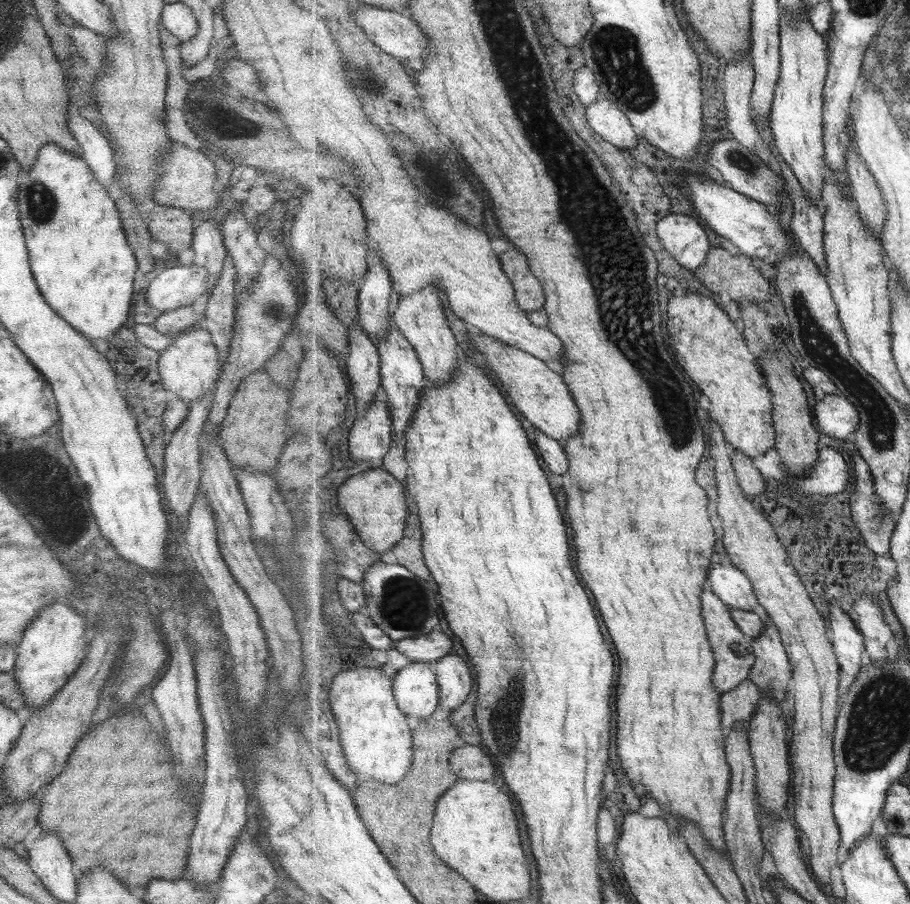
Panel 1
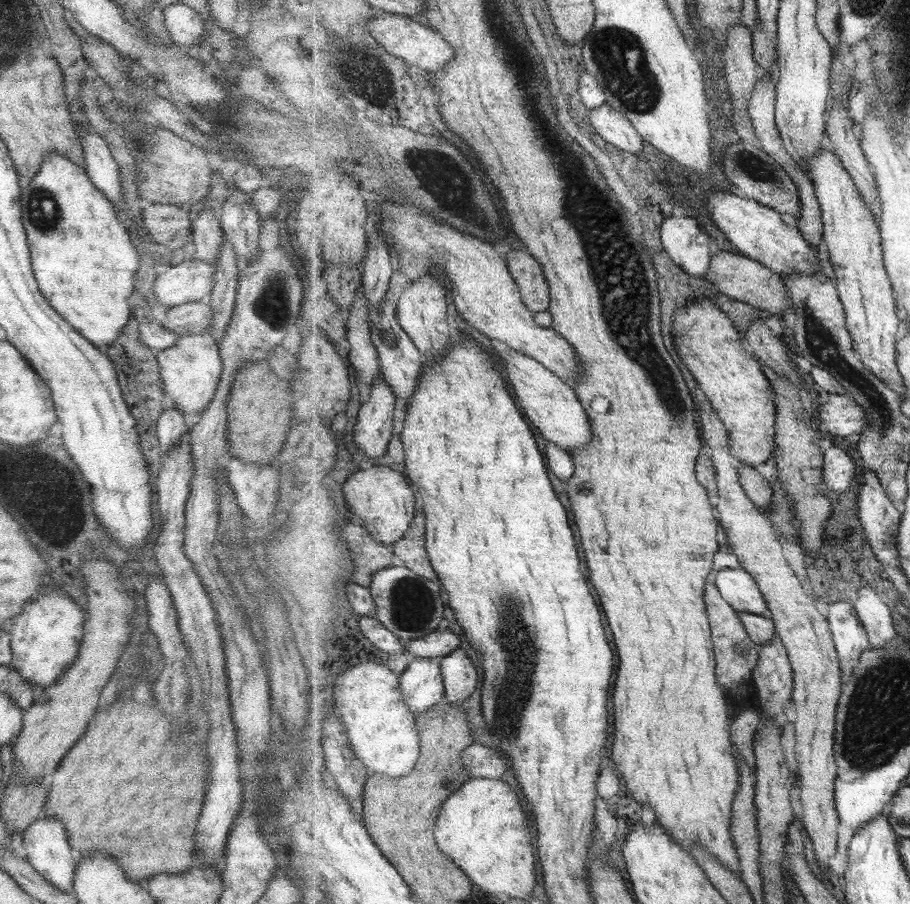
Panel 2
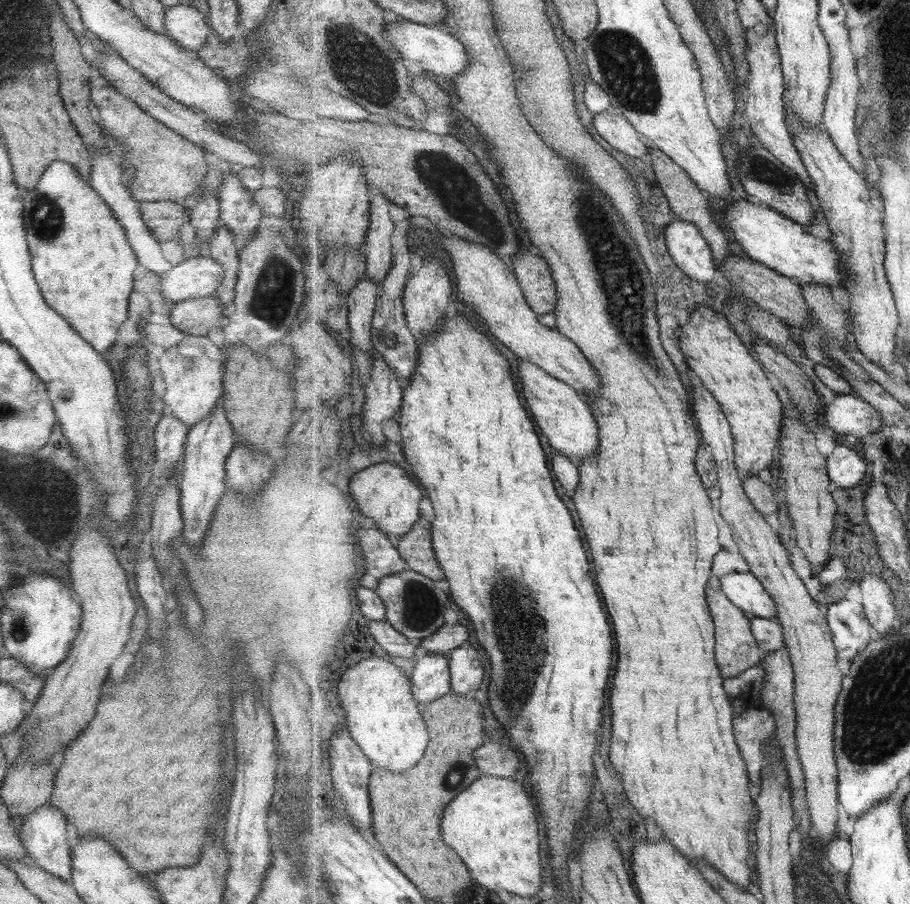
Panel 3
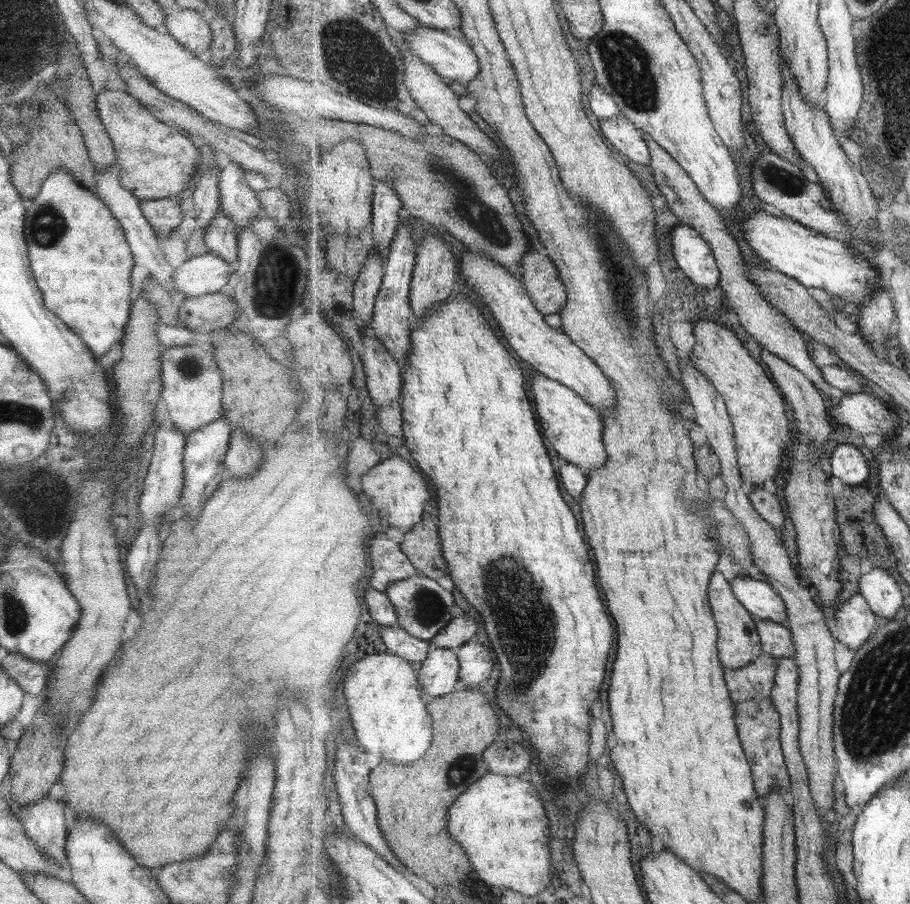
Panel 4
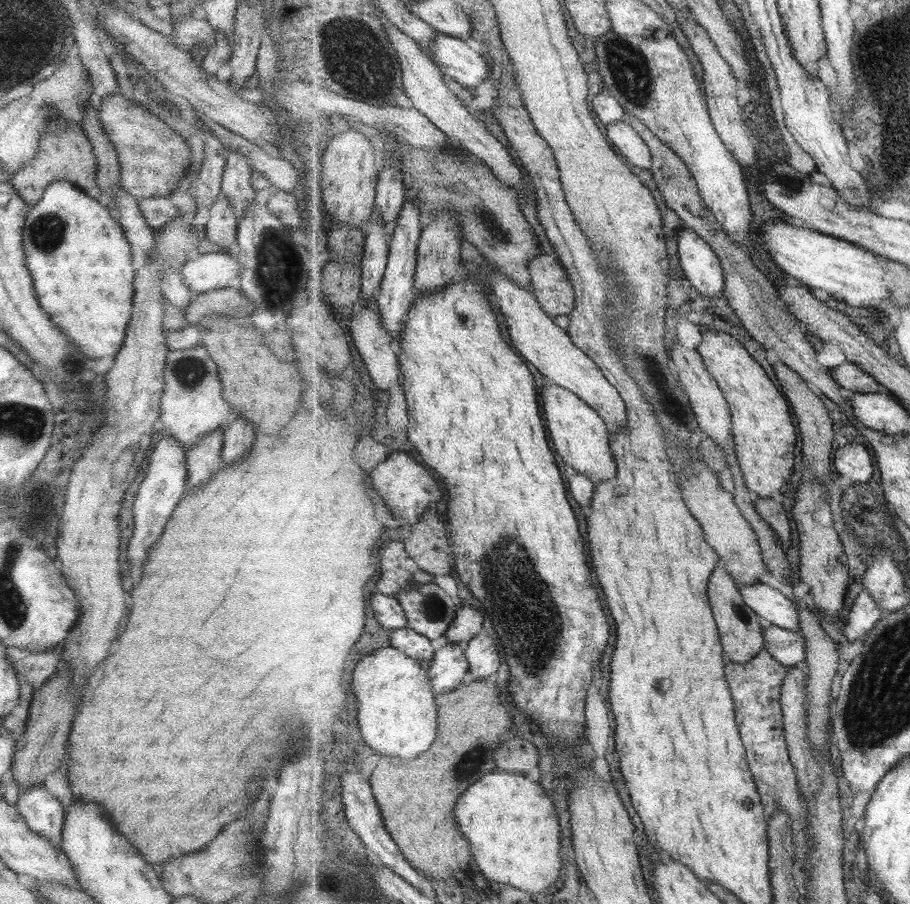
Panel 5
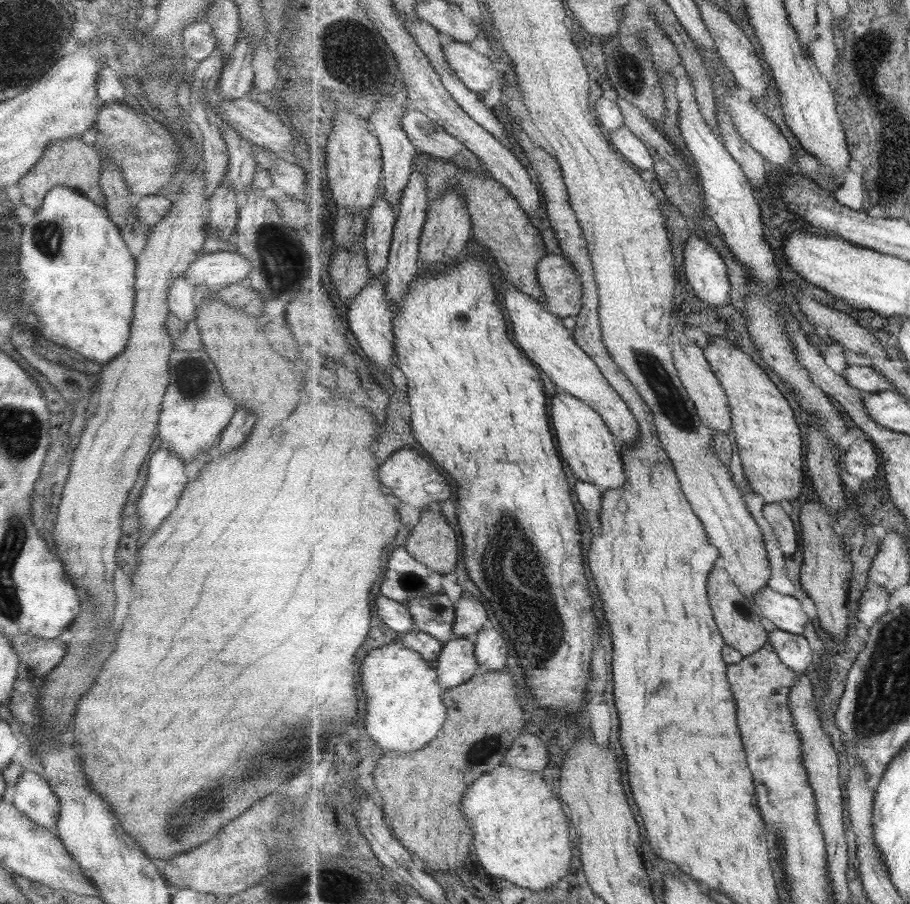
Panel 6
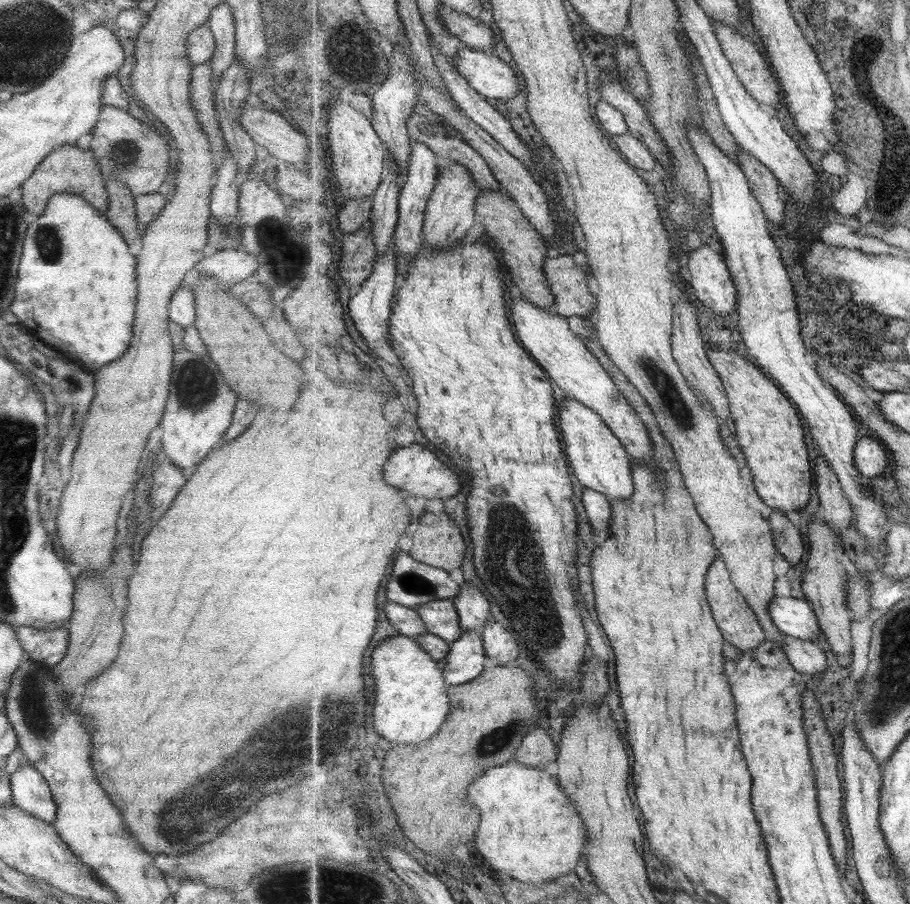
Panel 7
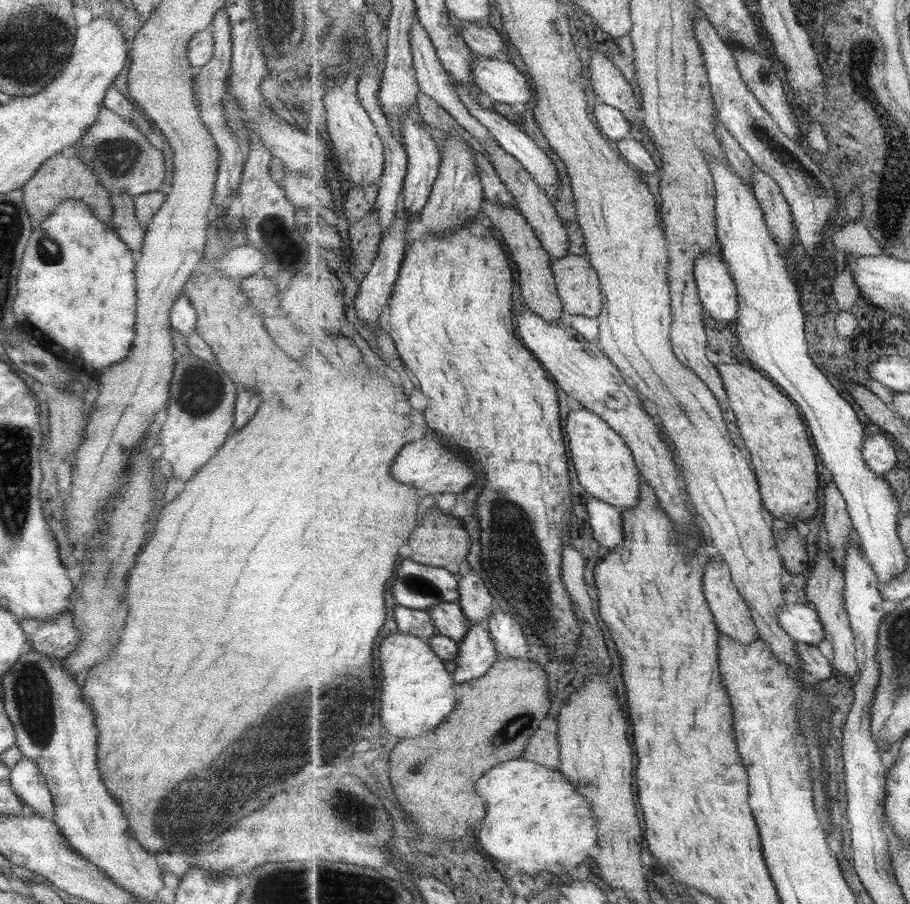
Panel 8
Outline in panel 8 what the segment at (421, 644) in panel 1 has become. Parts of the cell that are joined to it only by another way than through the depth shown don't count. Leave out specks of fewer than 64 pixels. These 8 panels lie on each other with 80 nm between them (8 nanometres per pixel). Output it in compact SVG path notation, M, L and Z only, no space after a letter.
M469 567L469 572L460 579L458 589L461 596L458 604L473 625L487 622L493 616L495 598L487 590L477 570Z

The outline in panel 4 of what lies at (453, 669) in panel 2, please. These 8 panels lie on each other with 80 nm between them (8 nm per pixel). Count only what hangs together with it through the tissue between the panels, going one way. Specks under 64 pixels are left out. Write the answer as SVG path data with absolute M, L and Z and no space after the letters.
M476 639L457 649L460 666L460 688L475 688L489 680L495 668L495 654Z

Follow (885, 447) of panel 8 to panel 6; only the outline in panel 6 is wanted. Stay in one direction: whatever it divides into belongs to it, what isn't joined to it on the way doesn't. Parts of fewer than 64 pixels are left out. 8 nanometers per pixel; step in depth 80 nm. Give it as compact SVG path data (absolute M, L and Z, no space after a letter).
M869 438L855 439L844 452L840 463L844 464L846 472L857 476L863 481L877 476L882 460L878 448Z

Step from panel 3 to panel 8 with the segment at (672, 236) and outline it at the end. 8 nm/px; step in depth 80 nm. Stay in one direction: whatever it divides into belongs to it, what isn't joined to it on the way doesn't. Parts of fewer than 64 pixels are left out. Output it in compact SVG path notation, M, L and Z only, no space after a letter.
M718 252L697 257L694 275L699 298L708 313L725 322L738 317L738 288L730 268Z

